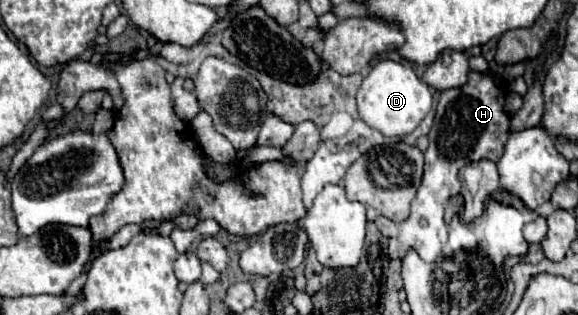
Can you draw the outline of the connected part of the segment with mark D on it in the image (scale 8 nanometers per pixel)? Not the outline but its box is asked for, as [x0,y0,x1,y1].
[357,61,433,137]

